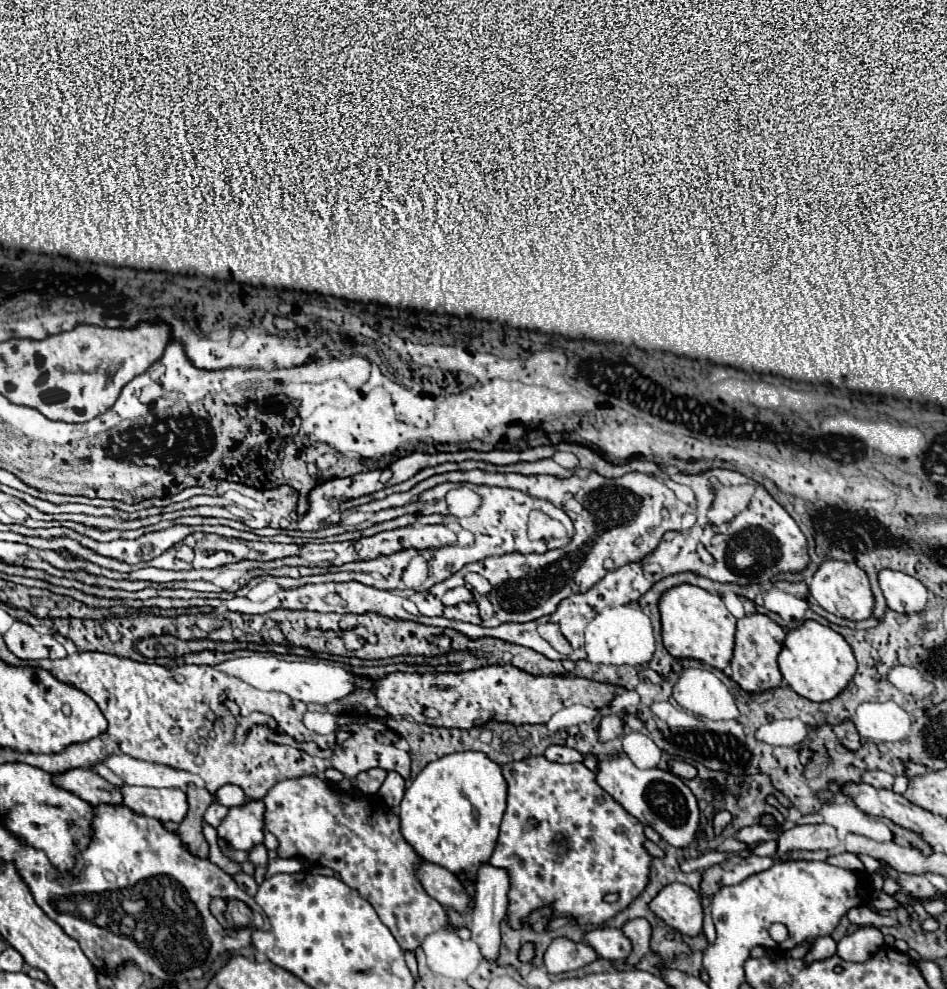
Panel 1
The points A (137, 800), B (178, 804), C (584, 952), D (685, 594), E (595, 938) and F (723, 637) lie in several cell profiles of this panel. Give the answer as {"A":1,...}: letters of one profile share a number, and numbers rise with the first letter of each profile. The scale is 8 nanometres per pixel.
{"A":1,"B":1,"C":2,"D":3,"E":4,"F":3}

